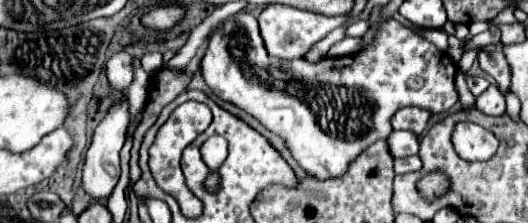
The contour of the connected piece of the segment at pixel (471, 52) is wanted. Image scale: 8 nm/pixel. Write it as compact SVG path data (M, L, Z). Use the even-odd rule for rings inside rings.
M473 47L473 49L467 49L465 53L463 53L463 57L461 57L461 61L459 61L459 69L465 73L465 71L469 71L469 67L473 65L473 61L475 61L475 57L477 57L477 53L481 51L481 47Z

